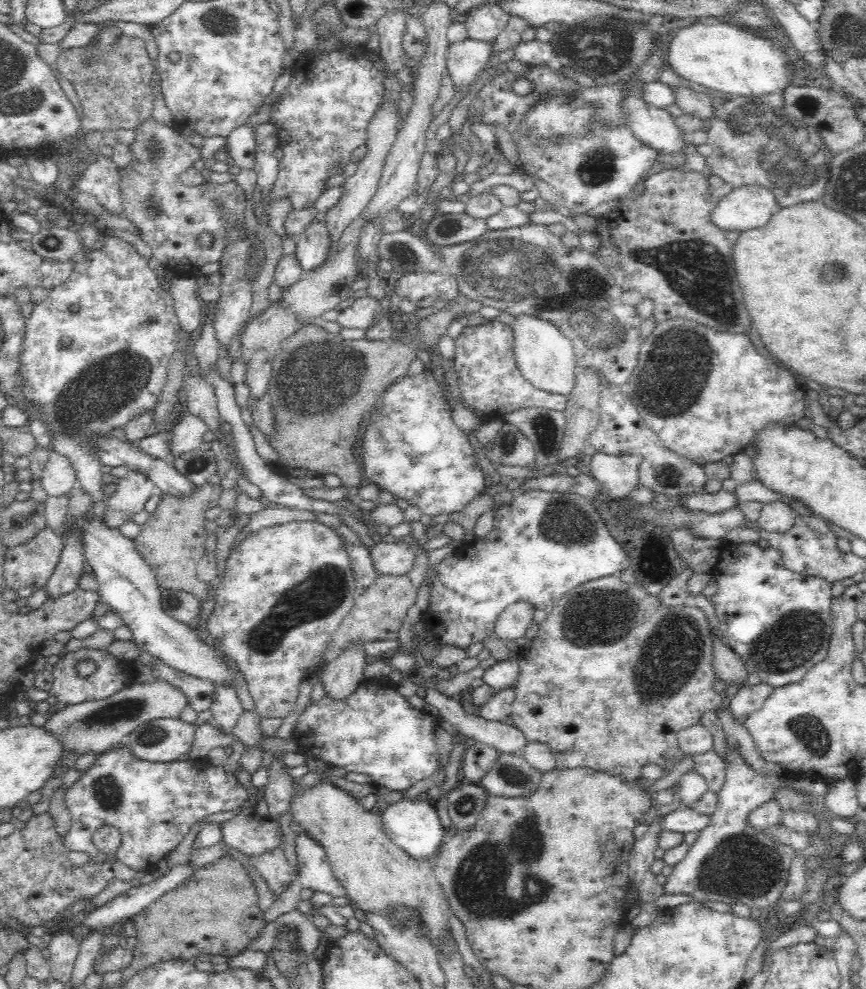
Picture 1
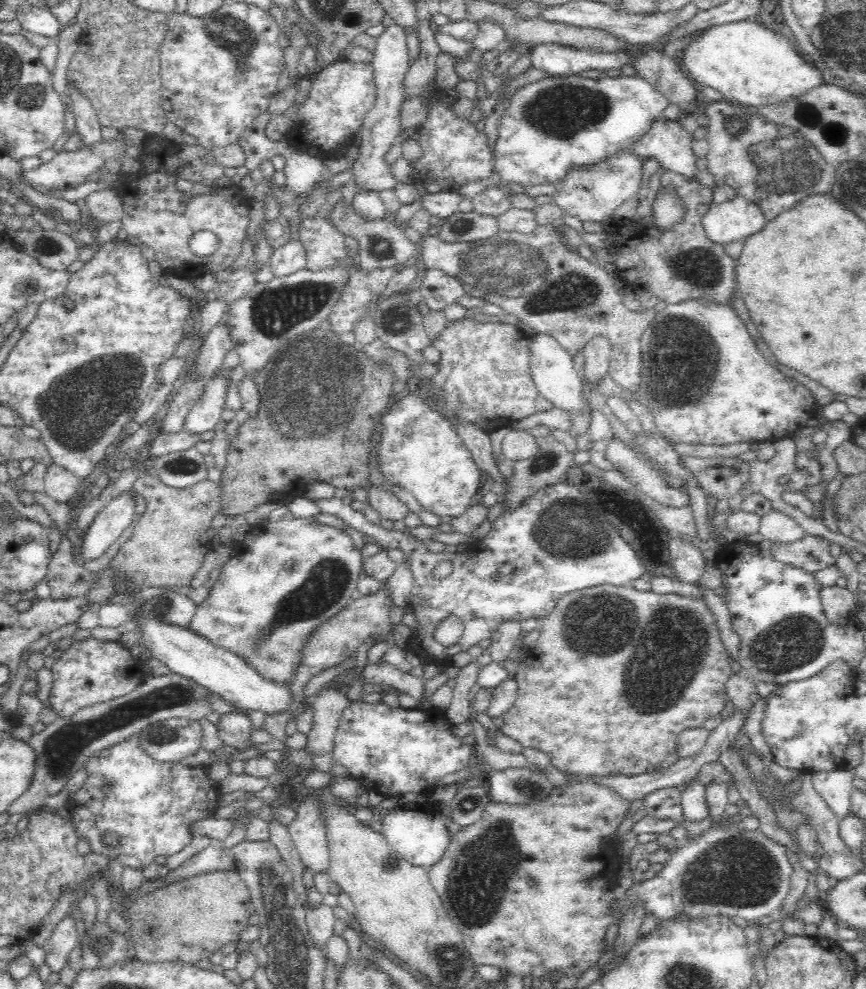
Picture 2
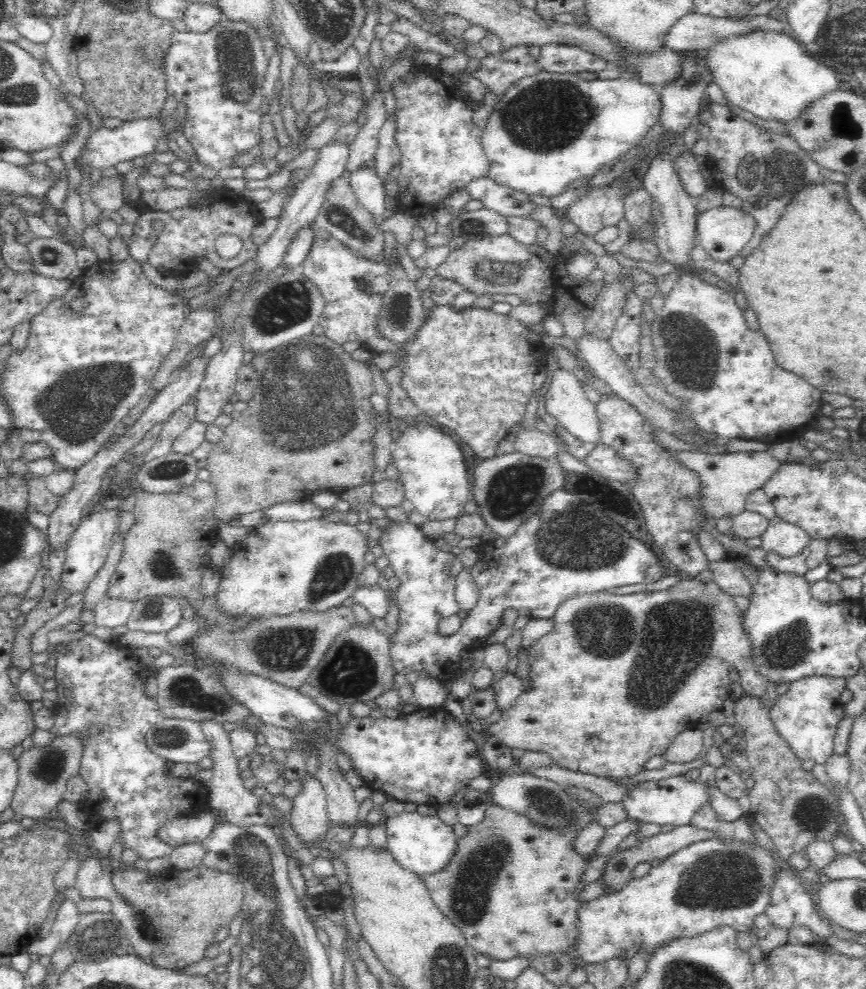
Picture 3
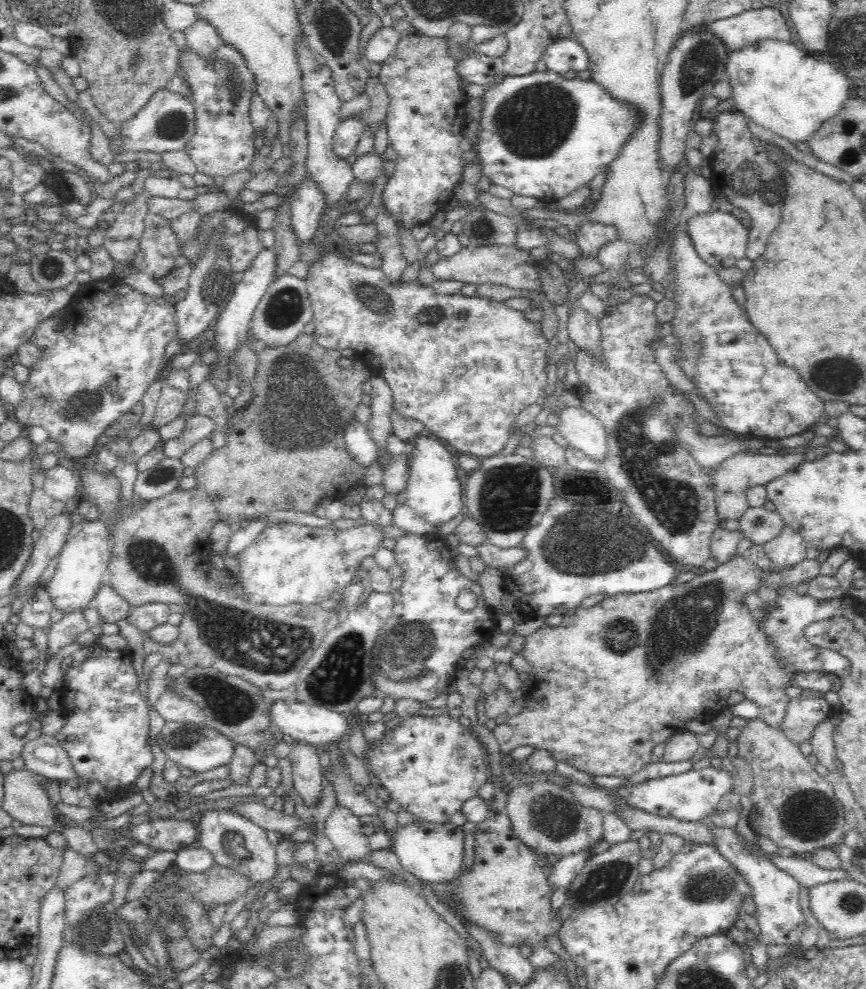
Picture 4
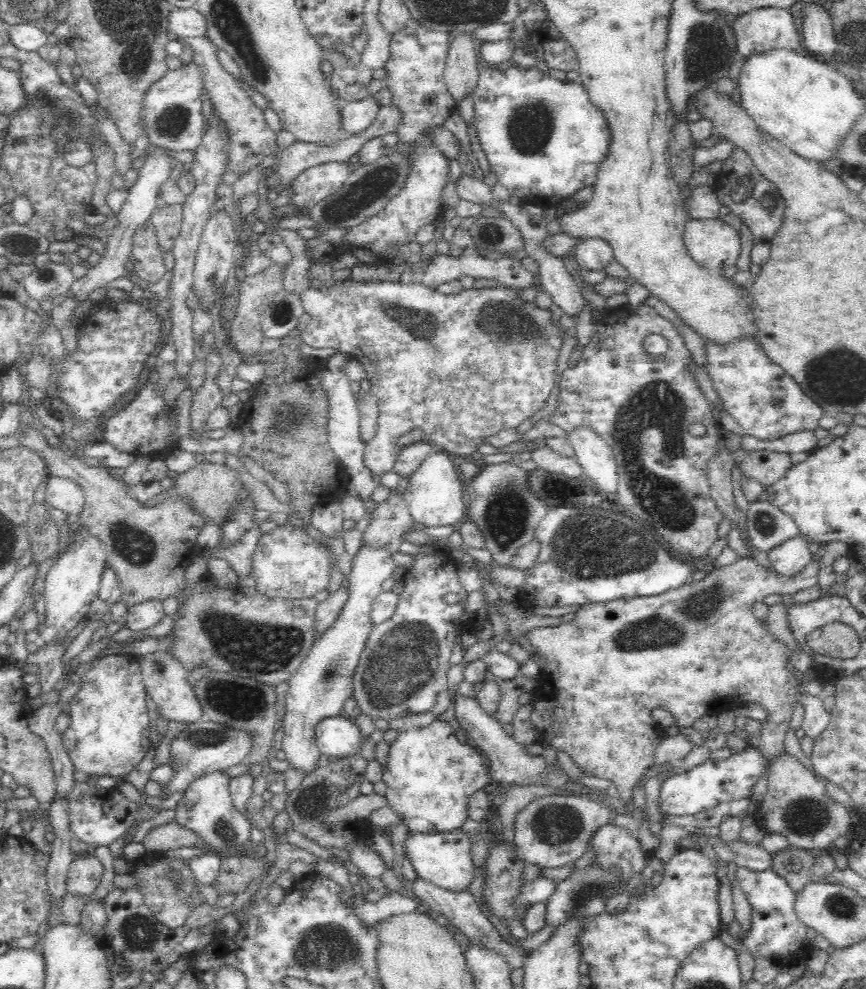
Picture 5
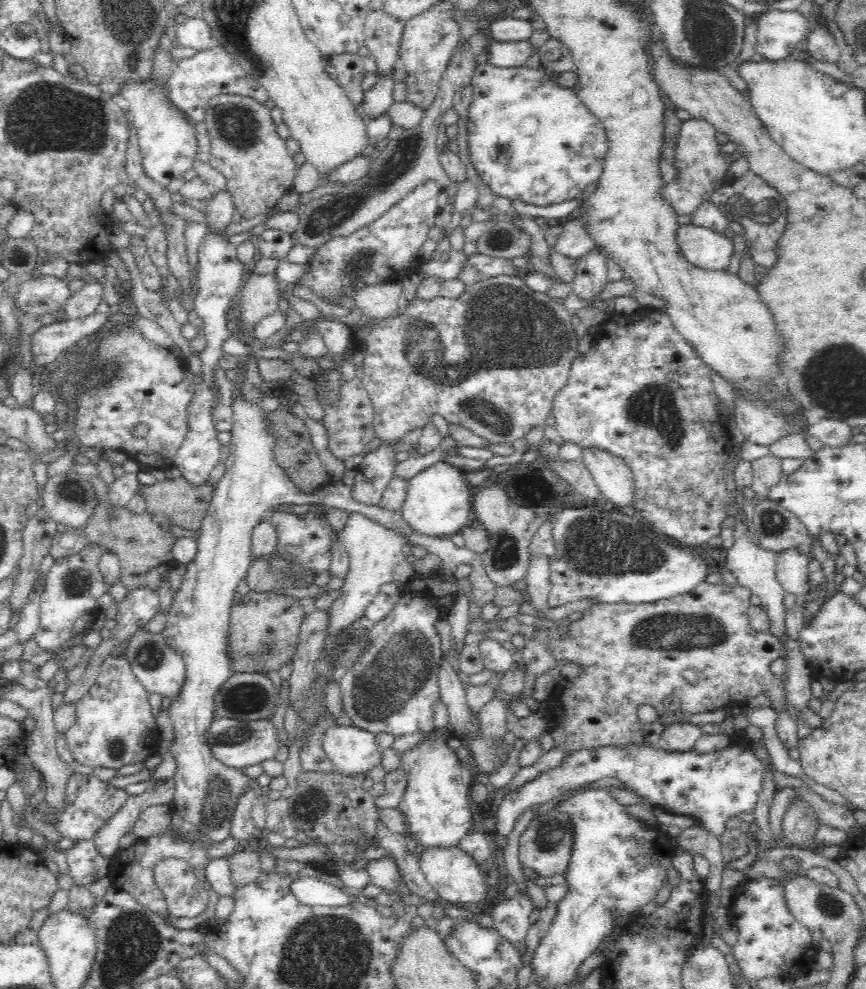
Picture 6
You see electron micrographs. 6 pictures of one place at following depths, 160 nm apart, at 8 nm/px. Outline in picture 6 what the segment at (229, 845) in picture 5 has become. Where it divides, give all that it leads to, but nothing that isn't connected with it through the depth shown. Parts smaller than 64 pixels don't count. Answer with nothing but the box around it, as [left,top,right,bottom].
[155,394,422,843]

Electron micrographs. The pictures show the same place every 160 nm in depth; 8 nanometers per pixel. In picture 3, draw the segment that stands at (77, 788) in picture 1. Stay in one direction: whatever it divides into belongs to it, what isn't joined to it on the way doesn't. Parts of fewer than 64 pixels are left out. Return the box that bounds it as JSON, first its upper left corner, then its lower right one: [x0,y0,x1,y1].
[49,630,208,861]

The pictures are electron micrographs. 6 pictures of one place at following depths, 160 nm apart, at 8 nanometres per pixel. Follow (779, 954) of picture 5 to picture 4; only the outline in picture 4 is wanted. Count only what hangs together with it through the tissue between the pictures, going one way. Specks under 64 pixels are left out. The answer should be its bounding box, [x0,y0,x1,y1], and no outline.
[700,818,808,945]

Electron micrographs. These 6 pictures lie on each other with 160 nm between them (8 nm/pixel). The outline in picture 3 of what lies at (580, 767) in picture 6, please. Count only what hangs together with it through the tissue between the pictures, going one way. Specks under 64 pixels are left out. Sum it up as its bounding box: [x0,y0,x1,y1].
[623,775,708,827]

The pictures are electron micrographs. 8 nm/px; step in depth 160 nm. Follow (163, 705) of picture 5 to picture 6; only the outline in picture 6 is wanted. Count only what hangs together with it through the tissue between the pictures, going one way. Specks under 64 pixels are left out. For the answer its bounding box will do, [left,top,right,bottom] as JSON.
[121,628,186,702]

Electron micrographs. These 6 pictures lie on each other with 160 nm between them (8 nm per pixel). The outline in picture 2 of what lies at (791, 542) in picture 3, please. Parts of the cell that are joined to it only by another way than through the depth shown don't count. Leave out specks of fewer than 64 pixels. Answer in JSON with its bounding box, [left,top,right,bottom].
[759,509,804,543]

